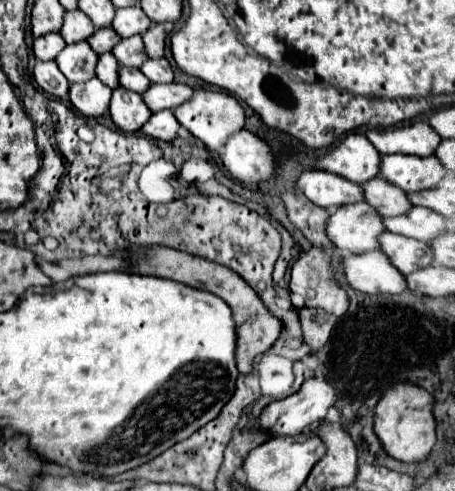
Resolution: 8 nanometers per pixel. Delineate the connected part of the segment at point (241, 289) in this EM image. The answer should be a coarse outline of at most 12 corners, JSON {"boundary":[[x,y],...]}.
{"boundary":[[166,246],[134,248],[132,268],[220,296],[238,328],[240,374],[282,324],[230,268]]}

